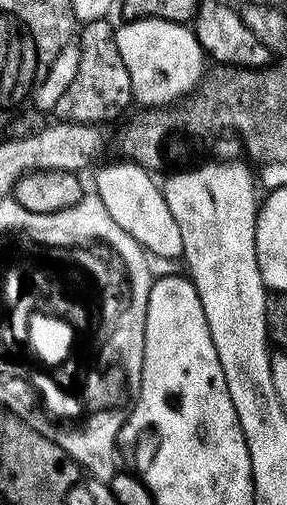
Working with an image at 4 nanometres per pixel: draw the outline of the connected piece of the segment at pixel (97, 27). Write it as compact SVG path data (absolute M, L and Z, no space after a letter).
M108 19L83 22L78 33L78 75L74 75L74 83L70 83L66 95L58 99L54 110L56 121L73 121L83 125L105 123L128 104L133 104L130 71L126 71L126 63L122 63L122 55L118 55L116 29L110 22Z

